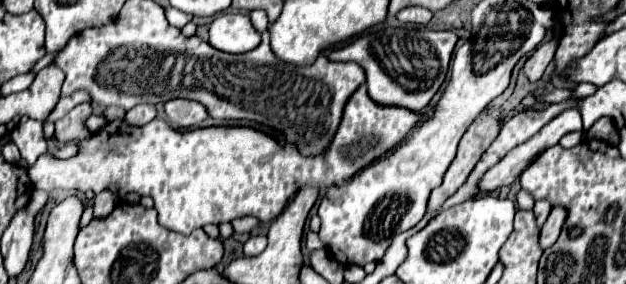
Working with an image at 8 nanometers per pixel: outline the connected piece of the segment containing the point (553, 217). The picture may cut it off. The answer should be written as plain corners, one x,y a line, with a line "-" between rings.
553,207
551,209
551,213
549,213
549,217
547,217
547,221
545,221
543,229
541,229
541,235
539,235
541,249
549,249
557,241
561,225
565,221
565,215
567,215
567,211
563,207

